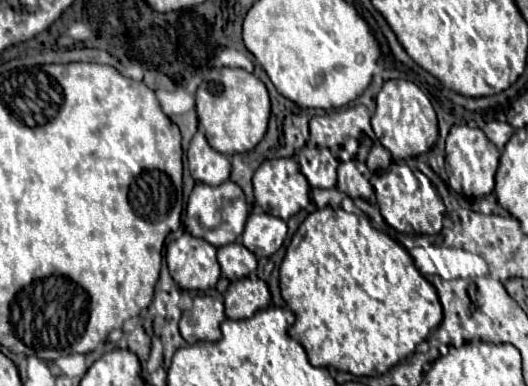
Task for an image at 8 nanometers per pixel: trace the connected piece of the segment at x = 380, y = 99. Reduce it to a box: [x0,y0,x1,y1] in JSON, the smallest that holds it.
[371,80,437,160]

